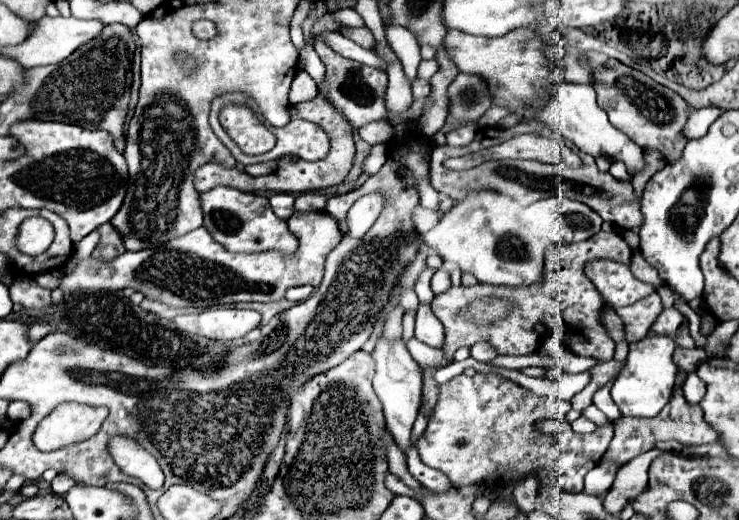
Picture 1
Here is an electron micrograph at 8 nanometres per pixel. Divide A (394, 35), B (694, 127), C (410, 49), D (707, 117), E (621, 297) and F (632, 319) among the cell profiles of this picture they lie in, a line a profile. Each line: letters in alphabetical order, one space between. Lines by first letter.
A C
B D
E
F

